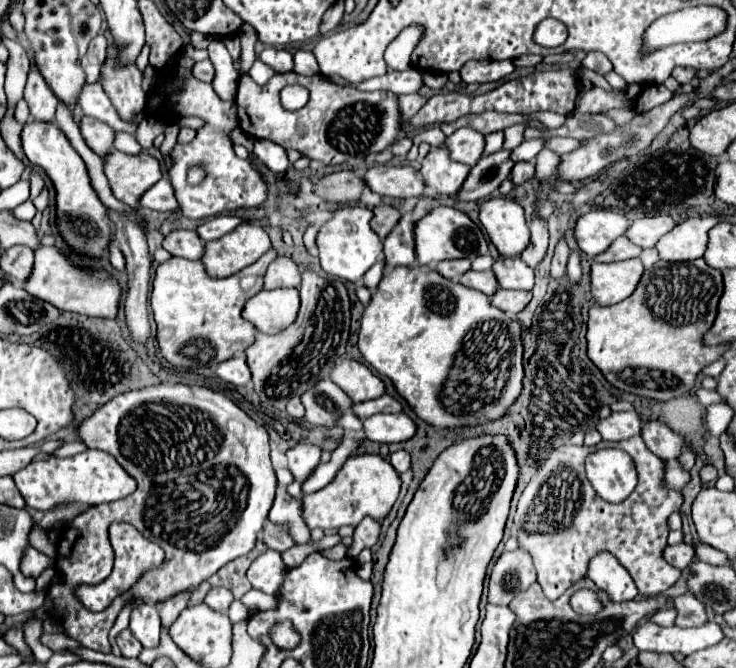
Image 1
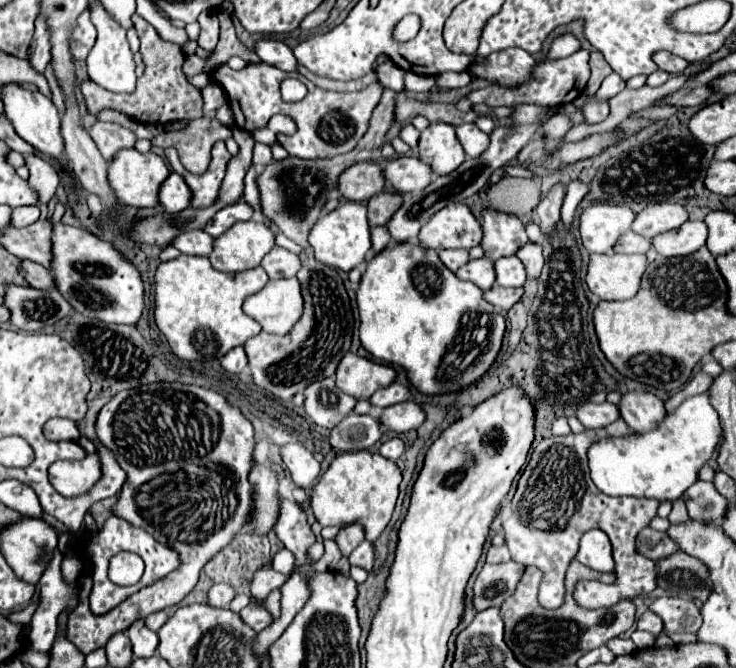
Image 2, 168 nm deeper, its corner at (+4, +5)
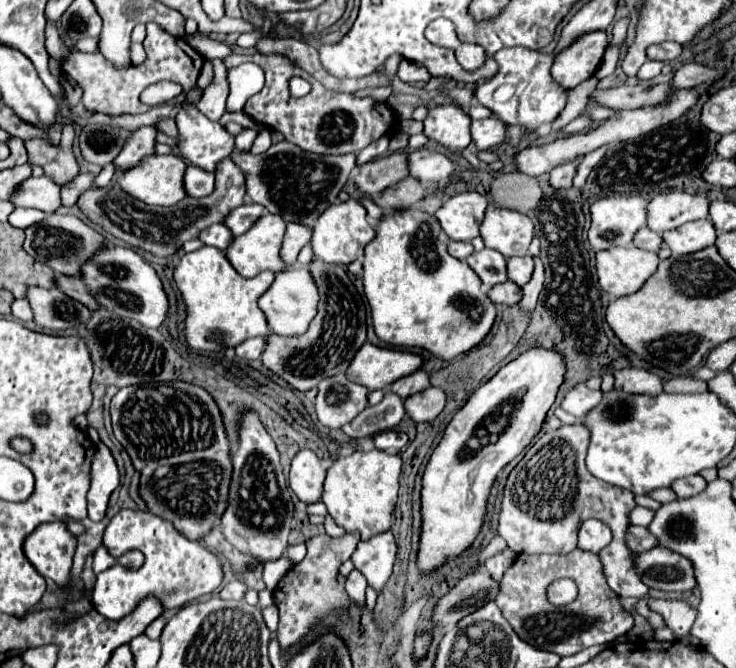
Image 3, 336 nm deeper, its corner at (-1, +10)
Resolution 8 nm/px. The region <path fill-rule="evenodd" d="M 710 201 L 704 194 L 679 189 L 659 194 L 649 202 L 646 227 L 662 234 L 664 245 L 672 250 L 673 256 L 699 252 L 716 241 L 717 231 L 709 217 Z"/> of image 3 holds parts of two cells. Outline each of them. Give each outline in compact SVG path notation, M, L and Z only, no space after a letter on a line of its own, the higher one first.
M679 189L659 194L649 202L646 227L663 234L686 222L708 218L710 201L704 194Z
M710 217L668 230L662 234L664 245L672 250L673 256L694 254L715 245L717 231Z

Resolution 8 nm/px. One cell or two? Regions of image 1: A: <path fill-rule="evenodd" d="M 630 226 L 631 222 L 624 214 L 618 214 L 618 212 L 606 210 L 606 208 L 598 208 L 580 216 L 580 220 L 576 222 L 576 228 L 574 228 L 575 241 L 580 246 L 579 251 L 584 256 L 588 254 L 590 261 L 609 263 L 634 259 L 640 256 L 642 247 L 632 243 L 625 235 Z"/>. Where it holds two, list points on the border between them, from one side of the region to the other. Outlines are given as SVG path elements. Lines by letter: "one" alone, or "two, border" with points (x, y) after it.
A: two, border (624, 235), (619, 236), (591, 260)

